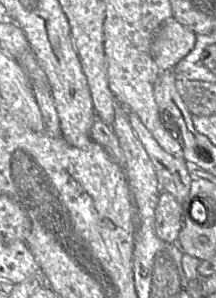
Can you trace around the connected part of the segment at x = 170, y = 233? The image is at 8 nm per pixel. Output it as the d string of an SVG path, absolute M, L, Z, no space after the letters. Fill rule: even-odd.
M169 192L159 193L155 209L155 231L157 236L176 243L182 223L182 204Z

